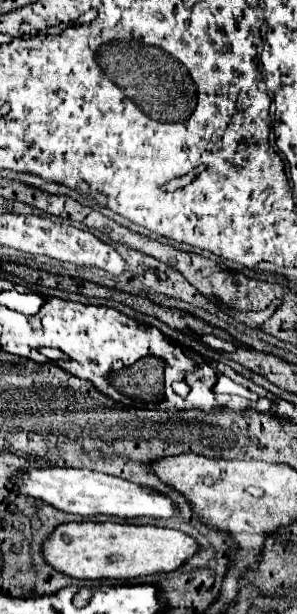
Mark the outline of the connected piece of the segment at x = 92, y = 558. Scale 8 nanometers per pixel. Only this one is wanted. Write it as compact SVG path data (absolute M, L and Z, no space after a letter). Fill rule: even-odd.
M68 522L58 526L44 544L44 556L48 564L52 564L62 574L80 580L120 580L156 572L172 572L196 556L198 550L200 544L180 530L116 522Z

